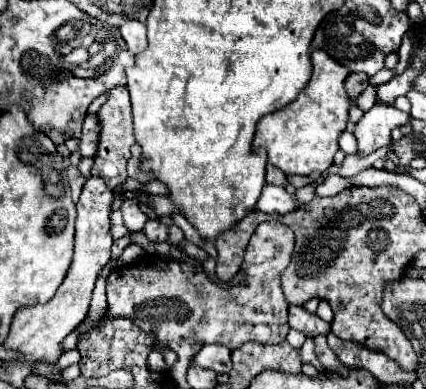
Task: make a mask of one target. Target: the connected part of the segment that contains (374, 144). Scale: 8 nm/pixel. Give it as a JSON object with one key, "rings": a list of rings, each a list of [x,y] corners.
{"rings":[[[374,105],[364,117],[356,123],[354,137],[358,141],[358,157],[366,157],[376,149],[390,145],[392,129],[400,127],[402,123],[410,121],[410,115],[398,111],[392,105]]]}

